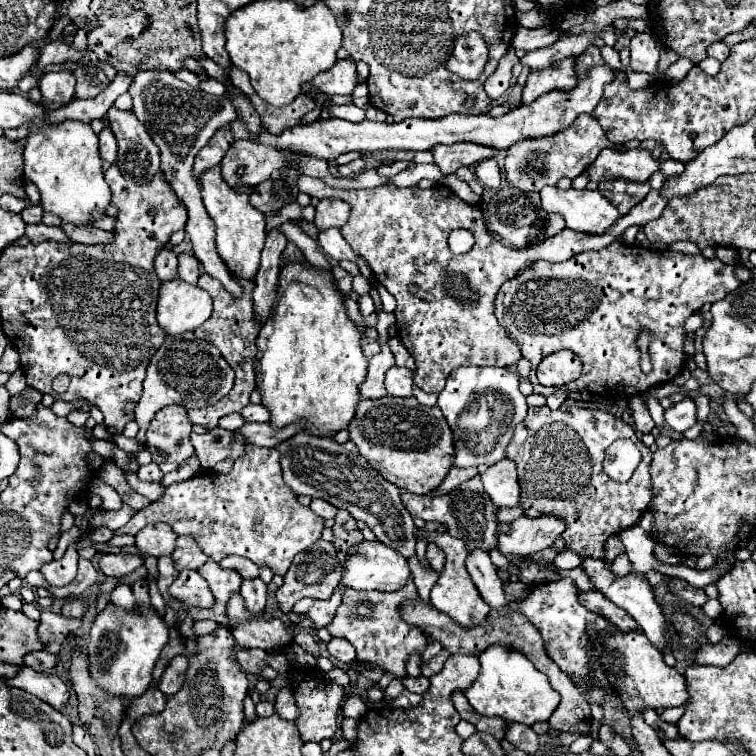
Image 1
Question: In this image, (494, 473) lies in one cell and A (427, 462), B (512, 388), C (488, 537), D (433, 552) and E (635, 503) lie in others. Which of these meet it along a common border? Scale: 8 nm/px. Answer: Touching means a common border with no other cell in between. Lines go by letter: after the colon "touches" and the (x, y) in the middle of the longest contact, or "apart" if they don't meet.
A: apart
B: touches (498, 461)
C: touches (487, 494)
D: apart
E: touches (517, 477)

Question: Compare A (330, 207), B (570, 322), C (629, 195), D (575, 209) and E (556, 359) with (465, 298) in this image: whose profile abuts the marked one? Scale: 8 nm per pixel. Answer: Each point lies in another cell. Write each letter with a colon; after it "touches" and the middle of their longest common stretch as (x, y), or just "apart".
A: touches (340, 200)
B: touches (524, 269)
C: touches (637, 202)
D: touches (590, 233)
E: apart

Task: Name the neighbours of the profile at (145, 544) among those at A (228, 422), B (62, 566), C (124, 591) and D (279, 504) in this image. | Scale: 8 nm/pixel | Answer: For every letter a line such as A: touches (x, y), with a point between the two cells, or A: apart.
A: apart
B: apart
C: apart
D: touches (159, 522)

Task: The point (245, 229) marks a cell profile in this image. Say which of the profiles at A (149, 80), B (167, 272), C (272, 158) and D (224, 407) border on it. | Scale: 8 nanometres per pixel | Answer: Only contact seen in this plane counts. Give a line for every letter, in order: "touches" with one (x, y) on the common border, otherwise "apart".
A: touches (215, 231)
B: apart
C: touches (223, 178)
D: touches (246, 278)

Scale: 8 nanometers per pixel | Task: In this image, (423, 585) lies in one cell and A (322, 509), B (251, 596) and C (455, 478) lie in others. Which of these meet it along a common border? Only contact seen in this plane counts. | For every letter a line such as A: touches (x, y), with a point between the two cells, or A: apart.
A: apart
B: apart
C: apart

